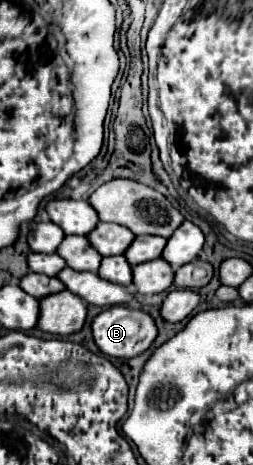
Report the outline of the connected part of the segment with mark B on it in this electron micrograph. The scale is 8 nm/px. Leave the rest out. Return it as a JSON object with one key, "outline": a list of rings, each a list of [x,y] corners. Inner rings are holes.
{"outline":[[[126,306],[106,308],[92,320],[92,336],[94,336],[96,346],[104,354],[114,356],[114,358],[134,358],[134,356],[142,354],[154,342],[156,334],[158,334],[158,330],[154,326],[154,320],[146,312],[132,310]]]}

